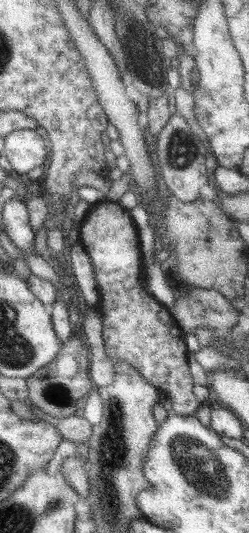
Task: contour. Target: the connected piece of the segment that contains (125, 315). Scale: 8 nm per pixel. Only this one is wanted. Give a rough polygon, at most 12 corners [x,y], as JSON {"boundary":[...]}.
{"boundary":[[90,205],[104,354],[195,416],[184,333],[142,283],[135,224]]}

